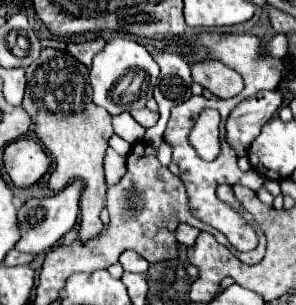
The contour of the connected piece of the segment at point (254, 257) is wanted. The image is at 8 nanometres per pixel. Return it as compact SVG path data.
M257 230L257 234L259 243L255 251L249 251L249 253L239 253L239 251L237 251L237 253L235 253L235 255L237 255L243 263L247 263L247 265L255 265L255 263L259 263L266 252L266 237L261 230Z

